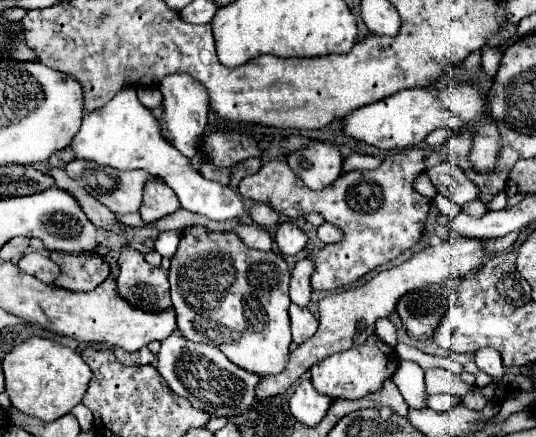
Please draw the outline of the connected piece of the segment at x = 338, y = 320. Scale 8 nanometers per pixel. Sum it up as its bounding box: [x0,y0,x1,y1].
[255,238,483,400]

